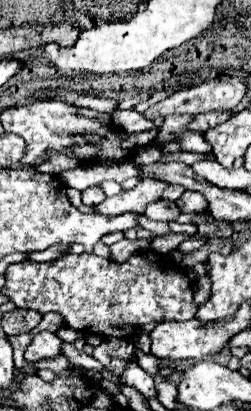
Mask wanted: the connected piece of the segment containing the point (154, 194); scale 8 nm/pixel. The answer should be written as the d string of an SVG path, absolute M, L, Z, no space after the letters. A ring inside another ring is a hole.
M144 176L138 186L132 190L122 190L120 194L106 198L102 204L96 206L96 212L100 214L126 214L126 212L144 212L144 208L150 202L160 200L164 188L168 184L150 176Z

